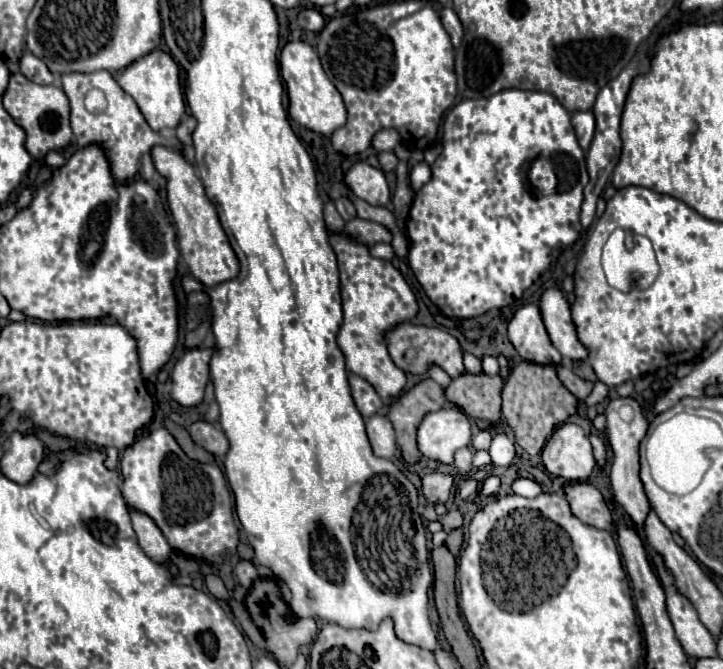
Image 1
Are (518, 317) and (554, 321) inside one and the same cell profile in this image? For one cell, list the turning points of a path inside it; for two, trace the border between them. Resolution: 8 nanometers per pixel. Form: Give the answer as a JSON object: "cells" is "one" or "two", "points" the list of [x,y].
{"cells":"two","points":[[538,304],[547,334],[549,334],[553,346],[559,350],[564,360]]}

